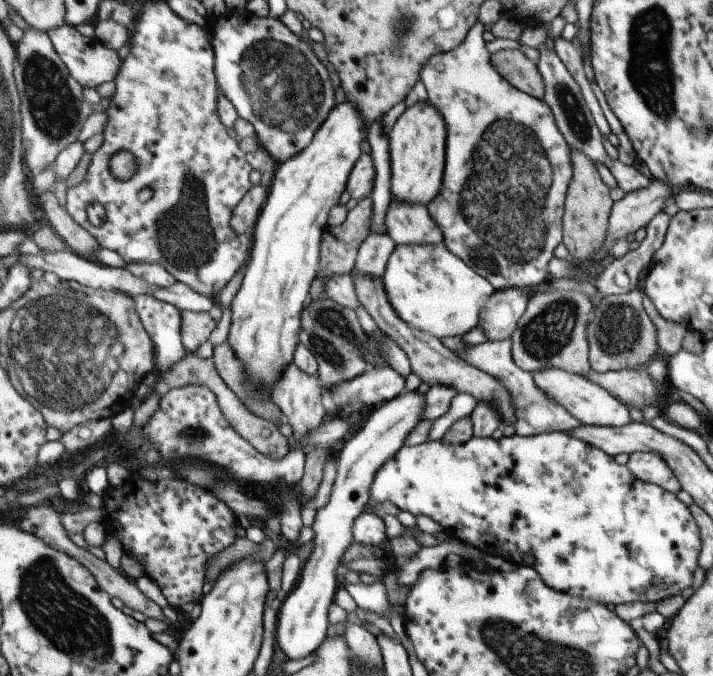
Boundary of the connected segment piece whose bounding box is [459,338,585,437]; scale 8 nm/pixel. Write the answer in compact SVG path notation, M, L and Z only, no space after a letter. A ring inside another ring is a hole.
M510 338L499 341L485 341L473 346L469 345L467 350L463 350L459 354L459 357L471 366L502 380L503 384L507 386L511 396L513 396L515 410L517 410L517 422L514 424L515 434L529 437L553 431L571 432L579 426L585 426L579 418L575 418L561 403L552 399L536 385L533 373L523 370L513 362Z

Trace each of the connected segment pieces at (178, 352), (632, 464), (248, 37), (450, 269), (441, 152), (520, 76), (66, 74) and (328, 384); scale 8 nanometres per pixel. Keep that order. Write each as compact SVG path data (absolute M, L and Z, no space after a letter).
M151 295L134 298L141 322L155 344L157 372L164 376L165 372L169 372L179 360L187 356L188 350L181 342L182 311Z
M636 452L630 455L628 467L631 472L643 482L661 486L667 492L677 493L679 486L677 475L671 470L666 459L655 452Z
M246 9L227 12L214 19L212 45L215 55L215 74L219 88L229 96L239 116L251 122L261 146L273 156L278 165L299 156L314 141L327 117L335 108L335 90L325 64L313 54L311 41L304 42L282 19L257 17Z
M401 244L389 259L383 286L389 302L403 320L439 337L457 336L473 330L481 322L486 302L496 288L483 275L477 274L462 258L453 254L446 244Z
M428 99L406 108L390 132L392 198L427 205L437 198L446 174L447 132L443 114Z
M499 50L491 54L491 62L503 78L514 83L519 90L535 96L535 98L544 98L545 80L539 72L539 66L533 60L529 60L521 50Z
M37 27L25 30L24 36L17 44L17 50L19 50L19 66L15 67L15 78L22 98L24 154L27 157L27 168L31 170L33 176L36 176L43 170L53 167L55 158L59 156L61 150L74 142L79 142L77 136L81 134L82 123L89 118L90 114L100 112L102 106L99 103L89 103L83 98L85 87L75 80L66 62L63 62L58 50L55 50L54 42L51 42L48 31L42 31Z
M326 297L309 302L309 306L302 314L302 331L299 339L300 343L304 344L317 358L318 376L326 390L349 382L369 370L367 360L361 354L369 338L367 338L359 315L335 299Z

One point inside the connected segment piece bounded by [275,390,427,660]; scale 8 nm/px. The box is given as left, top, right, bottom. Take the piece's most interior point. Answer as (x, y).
(302, 624)

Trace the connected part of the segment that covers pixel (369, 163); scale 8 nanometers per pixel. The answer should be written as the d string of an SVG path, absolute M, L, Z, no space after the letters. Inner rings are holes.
M363 153L357 166L351 172L347 192L356 201L371 197L376 185L377 172L371 153Z

